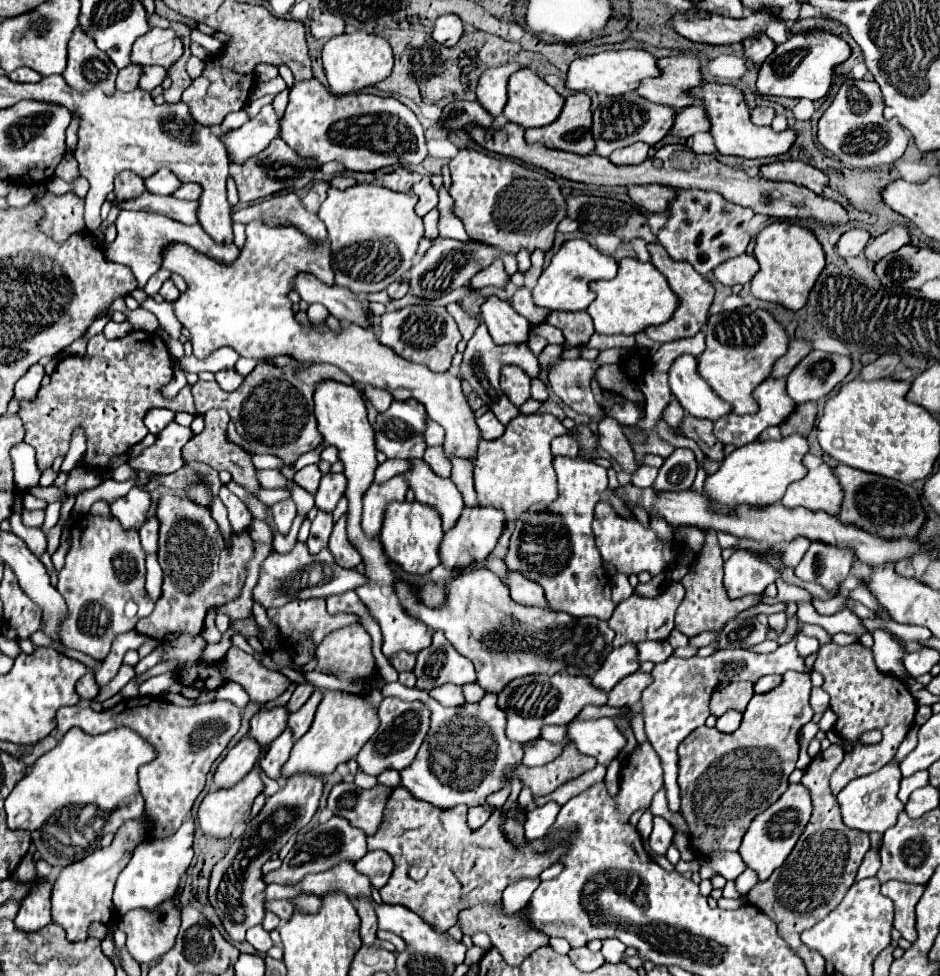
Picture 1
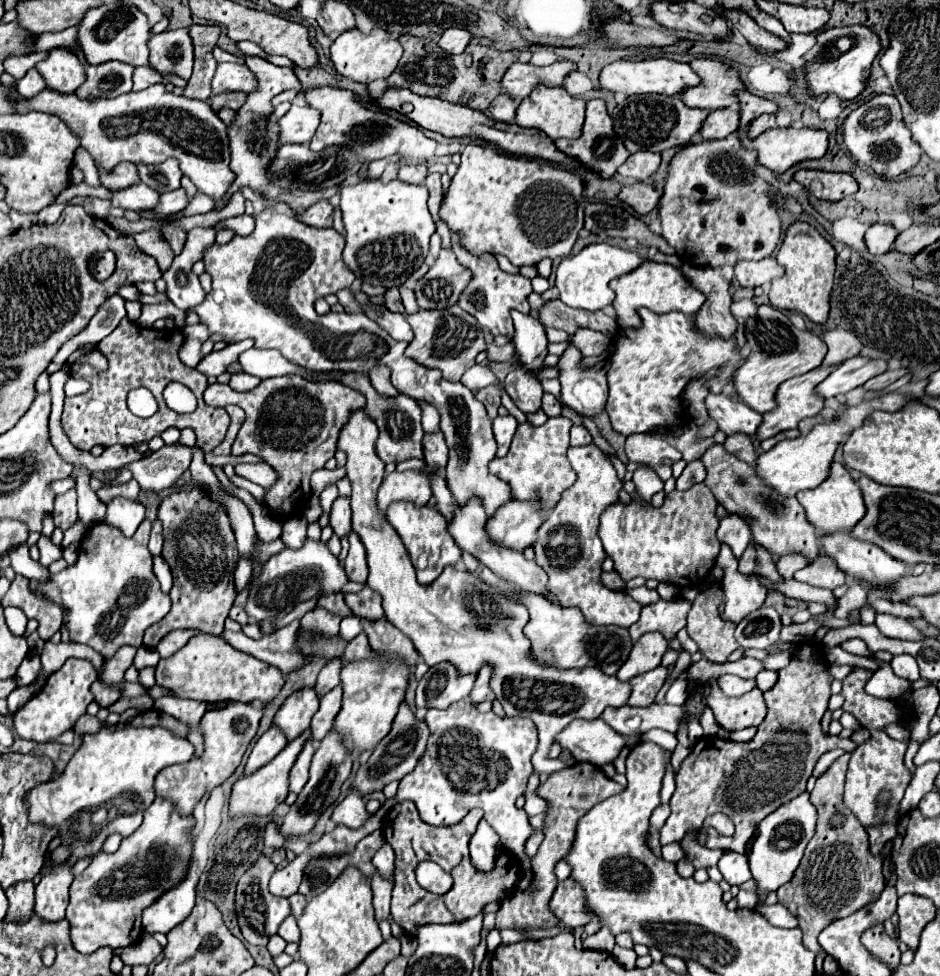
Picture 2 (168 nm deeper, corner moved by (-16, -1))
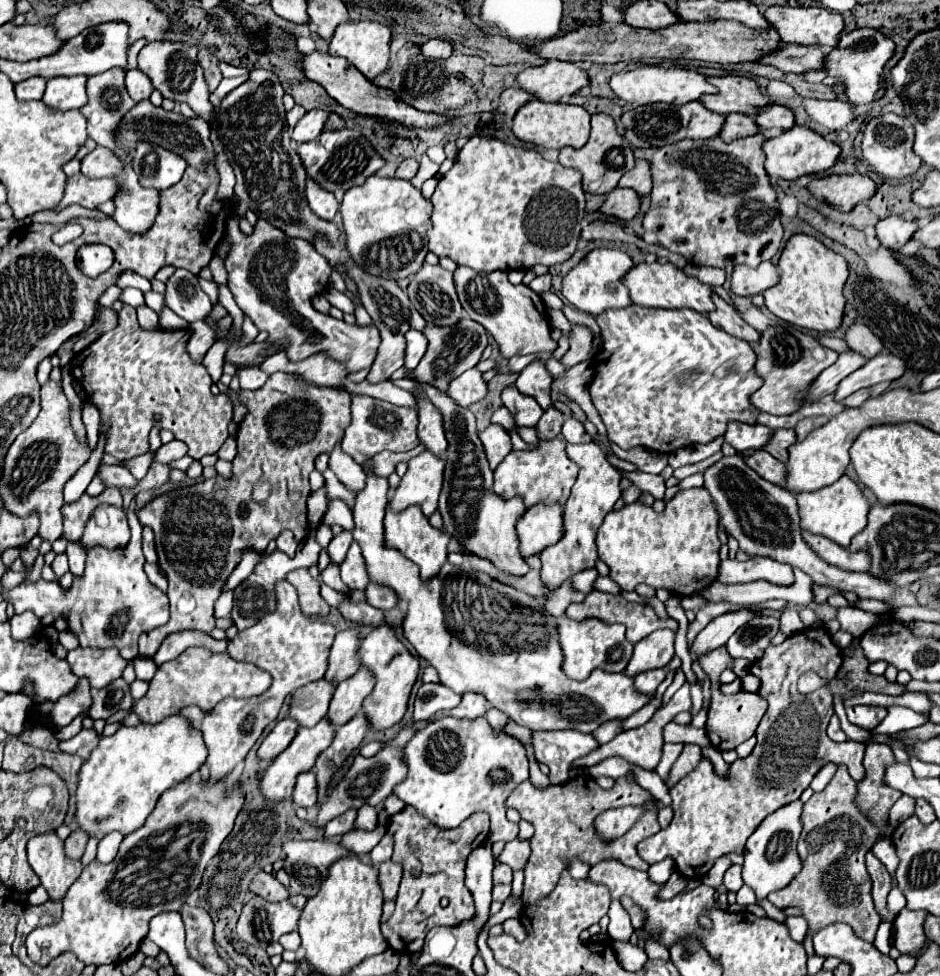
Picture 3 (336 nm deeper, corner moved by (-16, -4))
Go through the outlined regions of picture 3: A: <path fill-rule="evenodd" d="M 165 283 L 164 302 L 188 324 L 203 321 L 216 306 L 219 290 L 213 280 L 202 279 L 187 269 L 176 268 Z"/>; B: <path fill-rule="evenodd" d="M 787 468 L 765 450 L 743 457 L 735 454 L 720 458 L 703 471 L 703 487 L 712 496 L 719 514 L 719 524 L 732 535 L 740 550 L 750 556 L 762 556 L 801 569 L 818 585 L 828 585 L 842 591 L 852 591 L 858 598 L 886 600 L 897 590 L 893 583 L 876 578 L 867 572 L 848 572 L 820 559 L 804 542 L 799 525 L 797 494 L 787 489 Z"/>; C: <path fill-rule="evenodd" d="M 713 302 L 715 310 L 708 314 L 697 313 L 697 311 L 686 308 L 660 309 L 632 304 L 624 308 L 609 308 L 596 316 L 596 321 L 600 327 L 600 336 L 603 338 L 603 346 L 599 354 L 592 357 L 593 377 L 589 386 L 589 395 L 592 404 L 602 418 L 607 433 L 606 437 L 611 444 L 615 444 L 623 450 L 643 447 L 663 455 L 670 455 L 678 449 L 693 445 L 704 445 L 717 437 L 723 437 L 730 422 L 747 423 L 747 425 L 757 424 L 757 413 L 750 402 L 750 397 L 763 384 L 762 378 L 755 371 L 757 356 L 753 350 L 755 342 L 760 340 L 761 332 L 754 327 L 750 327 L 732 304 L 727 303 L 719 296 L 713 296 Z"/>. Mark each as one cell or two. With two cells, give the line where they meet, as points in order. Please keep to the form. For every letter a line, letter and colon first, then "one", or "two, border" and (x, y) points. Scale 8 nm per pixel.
A: two, border (199, 279), (198, 283), (201, 290), (213, 305)
B: two, border (744, 457), (743, 460), (764, 479), (786, 488)
C: two, border (707, 314), (707, 318), (715, 326), (753, 345)

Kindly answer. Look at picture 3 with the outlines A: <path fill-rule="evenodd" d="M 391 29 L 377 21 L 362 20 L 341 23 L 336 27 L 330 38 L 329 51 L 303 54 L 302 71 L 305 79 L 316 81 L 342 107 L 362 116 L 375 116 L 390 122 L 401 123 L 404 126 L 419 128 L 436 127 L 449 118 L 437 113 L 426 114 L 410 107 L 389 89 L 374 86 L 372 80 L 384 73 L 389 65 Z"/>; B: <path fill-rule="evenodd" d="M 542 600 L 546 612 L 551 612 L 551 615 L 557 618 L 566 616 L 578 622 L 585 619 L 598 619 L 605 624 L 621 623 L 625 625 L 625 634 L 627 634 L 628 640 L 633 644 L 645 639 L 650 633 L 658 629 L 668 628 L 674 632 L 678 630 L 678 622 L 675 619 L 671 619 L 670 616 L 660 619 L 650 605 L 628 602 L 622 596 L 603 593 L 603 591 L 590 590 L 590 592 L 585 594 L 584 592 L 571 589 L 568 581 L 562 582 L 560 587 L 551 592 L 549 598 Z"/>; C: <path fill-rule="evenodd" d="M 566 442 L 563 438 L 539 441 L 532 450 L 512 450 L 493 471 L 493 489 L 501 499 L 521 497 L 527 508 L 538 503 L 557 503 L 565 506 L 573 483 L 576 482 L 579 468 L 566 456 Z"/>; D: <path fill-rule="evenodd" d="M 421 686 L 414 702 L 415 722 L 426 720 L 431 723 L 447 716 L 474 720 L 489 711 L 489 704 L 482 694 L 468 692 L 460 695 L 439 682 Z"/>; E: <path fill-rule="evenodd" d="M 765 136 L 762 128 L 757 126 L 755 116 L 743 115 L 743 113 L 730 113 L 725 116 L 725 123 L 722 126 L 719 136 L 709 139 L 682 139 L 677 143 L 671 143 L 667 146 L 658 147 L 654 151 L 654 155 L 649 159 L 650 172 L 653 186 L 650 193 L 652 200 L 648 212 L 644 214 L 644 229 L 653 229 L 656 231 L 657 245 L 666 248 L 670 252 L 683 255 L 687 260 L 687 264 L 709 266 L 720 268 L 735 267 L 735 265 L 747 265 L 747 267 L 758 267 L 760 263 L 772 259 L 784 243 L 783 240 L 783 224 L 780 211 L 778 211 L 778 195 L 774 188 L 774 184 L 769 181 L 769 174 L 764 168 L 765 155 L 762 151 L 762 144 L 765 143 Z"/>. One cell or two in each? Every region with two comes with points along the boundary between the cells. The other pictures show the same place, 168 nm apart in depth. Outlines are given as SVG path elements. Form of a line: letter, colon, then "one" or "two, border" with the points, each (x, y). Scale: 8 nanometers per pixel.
A: two, border (326, 52), (332, 55), (343, 56), (371, 81)
B: two, border (586, 594), (579, 602), (572, 602), (565, 609), (565, 615)
C: one
D: two, border (462, 695), (458, 704), (435, 713), (426, 720)
E: two, border (761, 132), (730, 141), (724, 141), (719, 135)

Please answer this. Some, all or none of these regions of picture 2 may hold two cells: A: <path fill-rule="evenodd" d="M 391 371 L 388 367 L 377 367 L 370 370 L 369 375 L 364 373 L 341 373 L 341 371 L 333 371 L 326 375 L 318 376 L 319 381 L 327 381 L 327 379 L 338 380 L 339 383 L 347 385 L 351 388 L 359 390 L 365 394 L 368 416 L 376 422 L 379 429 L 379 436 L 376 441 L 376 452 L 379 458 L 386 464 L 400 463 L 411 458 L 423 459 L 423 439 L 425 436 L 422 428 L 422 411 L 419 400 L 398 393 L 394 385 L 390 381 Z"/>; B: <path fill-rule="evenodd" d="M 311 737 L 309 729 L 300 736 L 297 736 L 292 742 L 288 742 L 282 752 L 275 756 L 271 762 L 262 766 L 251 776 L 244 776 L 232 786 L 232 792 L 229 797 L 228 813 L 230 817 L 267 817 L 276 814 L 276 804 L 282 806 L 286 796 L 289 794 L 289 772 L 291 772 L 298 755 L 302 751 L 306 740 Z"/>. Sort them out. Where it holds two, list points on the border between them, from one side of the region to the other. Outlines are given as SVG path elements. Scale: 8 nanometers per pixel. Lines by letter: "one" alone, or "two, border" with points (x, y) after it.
A: two, border (369, 375), (369, 382), (379, 393), (390, 396), (398, 393)
B: one

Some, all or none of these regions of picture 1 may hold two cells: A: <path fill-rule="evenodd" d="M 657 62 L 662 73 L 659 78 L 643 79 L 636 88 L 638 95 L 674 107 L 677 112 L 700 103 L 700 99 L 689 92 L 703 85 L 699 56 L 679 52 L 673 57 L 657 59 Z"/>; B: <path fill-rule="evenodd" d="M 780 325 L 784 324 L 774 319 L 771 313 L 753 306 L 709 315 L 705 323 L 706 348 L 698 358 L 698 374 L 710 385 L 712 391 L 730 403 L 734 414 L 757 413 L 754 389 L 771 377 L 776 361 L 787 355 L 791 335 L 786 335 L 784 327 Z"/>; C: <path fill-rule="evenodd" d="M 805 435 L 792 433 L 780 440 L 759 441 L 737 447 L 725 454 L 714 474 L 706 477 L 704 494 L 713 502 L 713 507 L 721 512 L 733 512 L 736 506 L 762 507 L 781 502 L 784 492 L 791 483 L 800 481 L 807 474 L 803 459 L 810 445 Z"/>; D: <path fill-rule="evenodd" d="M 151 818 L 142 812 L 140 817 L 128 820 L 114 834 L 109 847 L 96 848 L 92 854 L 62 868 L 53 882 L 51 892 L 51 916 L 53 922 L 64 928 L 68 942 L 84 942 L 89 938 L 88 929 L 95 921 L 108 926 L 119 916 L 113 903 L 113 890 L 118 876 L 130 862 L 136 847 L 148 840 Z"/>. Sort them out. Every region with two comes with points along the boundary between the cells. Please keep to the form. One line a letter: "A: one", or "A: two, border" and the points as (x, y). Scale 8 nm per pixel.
A: one
B: one
C: one
D: one

